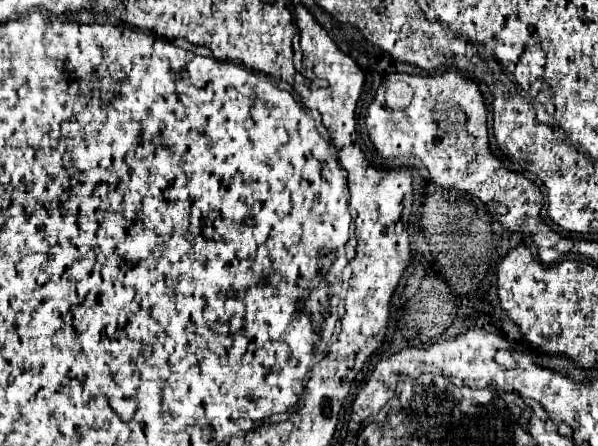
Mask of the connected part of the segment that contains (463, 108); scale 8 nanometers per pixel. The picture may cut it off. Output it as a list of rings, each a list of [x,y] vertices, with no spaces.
[[[444,72],[440,76],[426,76],[426,78],[410,76],[410,74],[392,74],[388,78],[388,82],[396,82],[396,80],[404,80],[414,90],[414,98],[408,108],[392,110],[384,102],[386,84],[378,90],[374,102],[368,108],[368,116],[366,116],[366,130],[370,134],[370,140],[378,148],[378,152],[386,158],[410,156],[410,154],[420,158],[424,162],[424,166],[428,168],[434,184],[444,186],[444,188],[456,188],[456,190],[478,196],[492,210],[490,214],[500,224],[504,224],[512,232],[522,232],[534,240],[542,262],[546,262],[546,264],[556,262],[560,258],[560,252],[550,252],[550,234],[546,234],[546,230],[544,230],[546,224],[540,216],[542,202],[544,202],[540,188],[532,180],[528,180],[524,174],[516,174],[516,172],[508,170],[490,150],[490,138],[488,138],[488,126],[486,126],[488,112],[486,112],[486,102],[484,102],[484,96],[482,96],[478,84],[474,80],[468,80],[460,72]]]

